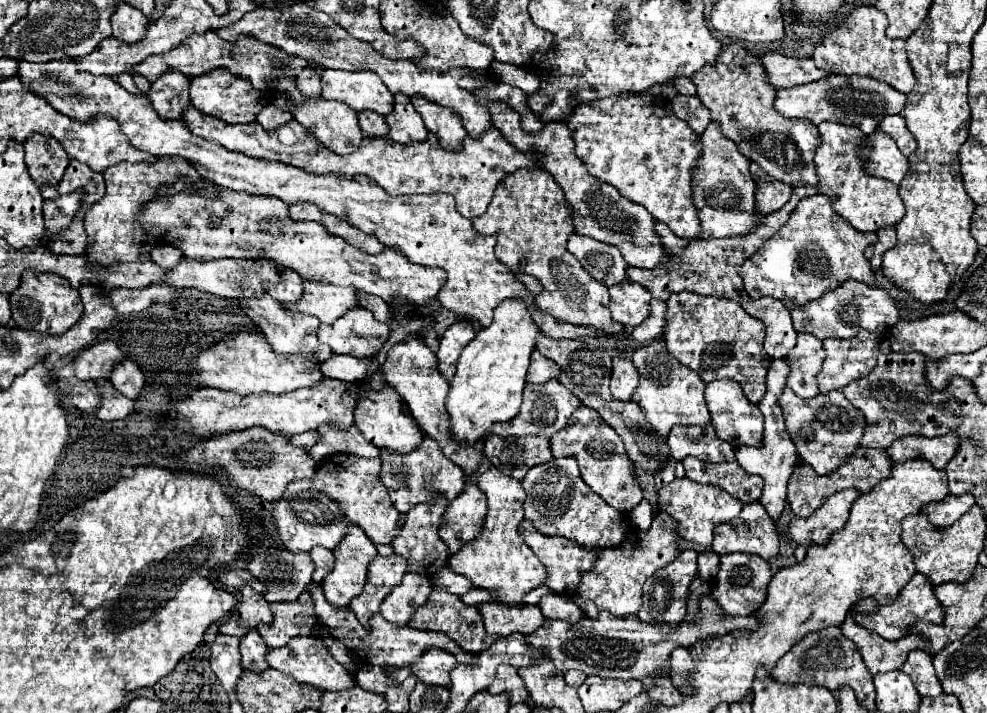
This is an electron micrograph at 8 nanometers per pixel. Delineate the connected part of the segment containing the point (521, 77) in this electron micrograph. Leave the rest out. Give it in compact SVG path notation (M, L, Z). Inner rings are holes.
M492 61L490 71L500 81L506 81L510 85L518 85L526 95L530 95L538 89L538 77L532 71L528 71L526 67L510 65L510 63L502 63L502 61Z

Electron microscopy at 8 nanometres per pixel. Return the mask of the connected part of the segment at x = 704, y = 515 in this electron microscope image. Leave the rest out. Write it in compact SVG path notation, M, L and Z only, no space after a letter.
M676 477L670 485L660 489L658 505L662 511L670 513L678 521L678 533L682 539L710 547L714 527L720 523L728 523L728 521L736 519L738 513L742 511L744 503L738 501L736 497L732 497L730 493L726 493L724 489L714 487L714 485L702 485L702 483L690 481L688 477L682 477L682 479Z

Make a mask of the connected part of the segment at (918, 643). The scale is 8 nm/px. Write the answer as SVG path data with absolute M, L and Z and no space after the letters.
M872 599L858 601L854 605L854 609L848 611L846 621L840 625L842 635L848 637L850 641L854 641L854 645L862 653L862 659L864 659L864 663L870 669L872 675L886 673L886 671L892 671L892 669L900 669L906 663L910 651L924 649L928 645L926 643L928 639L922 637L922 633L908 633L898 641L882 639L876 633L870 633L868 629L864 629L862 625L856 625L854 623L854 611L858 611L858 613L876 613L878 603L872 601Z

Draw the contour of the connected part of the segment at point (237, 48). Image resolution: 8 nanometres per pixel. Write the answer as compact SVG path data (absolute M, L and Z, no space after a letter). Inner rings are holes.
M204 33L204 35L190 35L188 39L184 39L178 47L170 49L168 53L148 57L140 65L136 65L134 71L144 75L148 81L154 81L154 77L164 73L166 69L178 69L178 71L186 73L188 77L196 77L196 75L204 75L204 73L208 73L216 67L226 67L234 75L248 77L252 81L254 89L272 89L274 87L274 77L276 77L276 73L274 73L276 67L284 67L286 75L296 77L298 69L304 69L306 65L310 65L314 69L322 69L322 65L316 65L316 63L306 61L306 59L290 57L281 49L266 45L266 43L262 43L262 41L258 41L250 35L240 35L234 43L230 43L230 41L224 41L222 37L218 37L218 33Z

